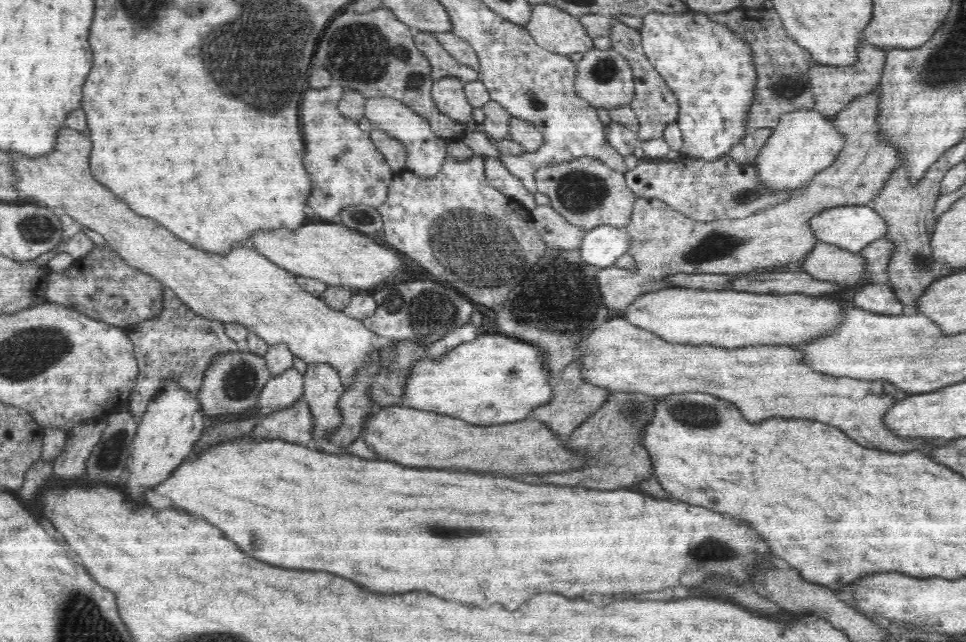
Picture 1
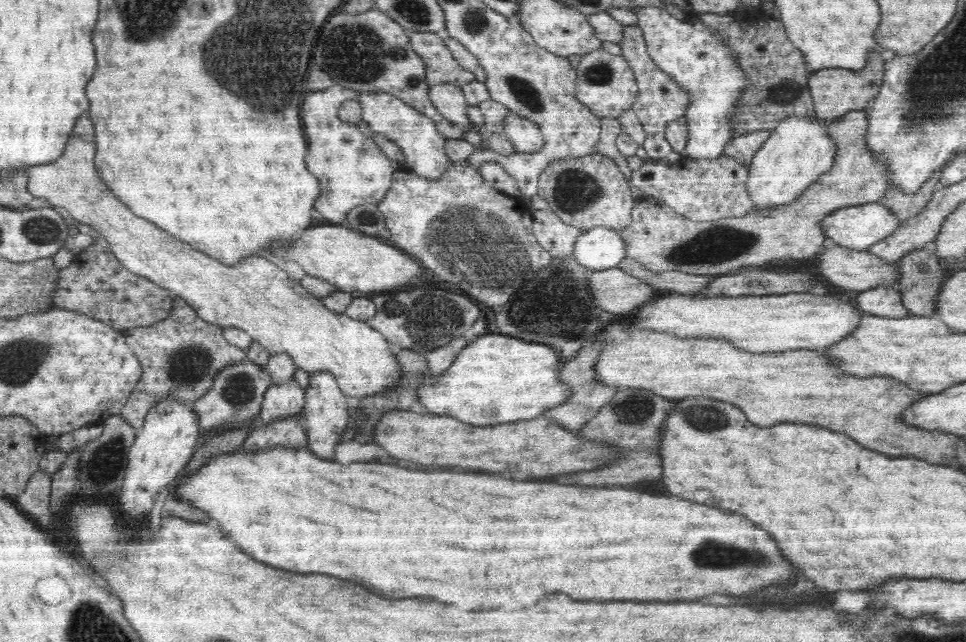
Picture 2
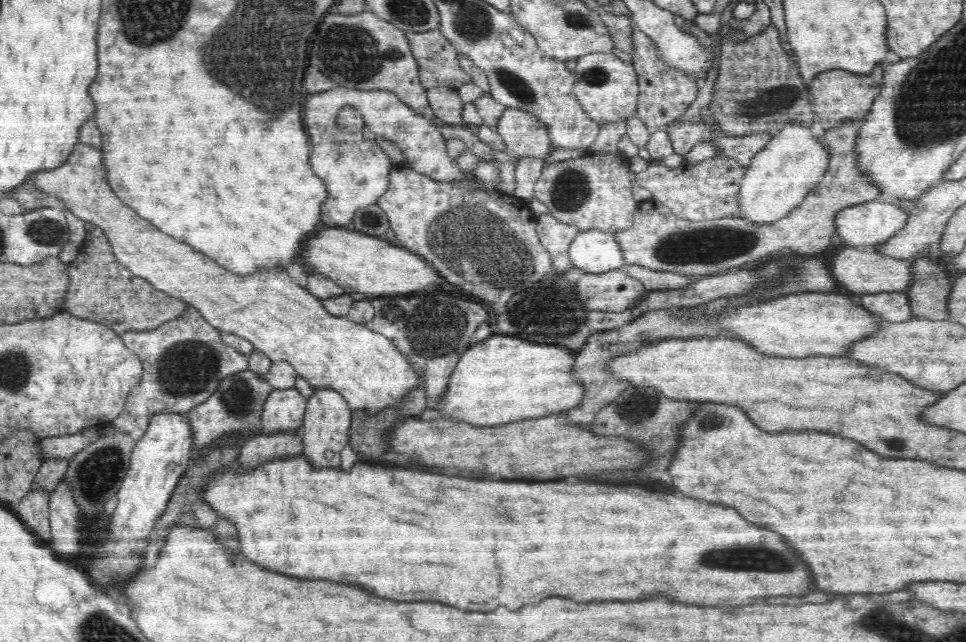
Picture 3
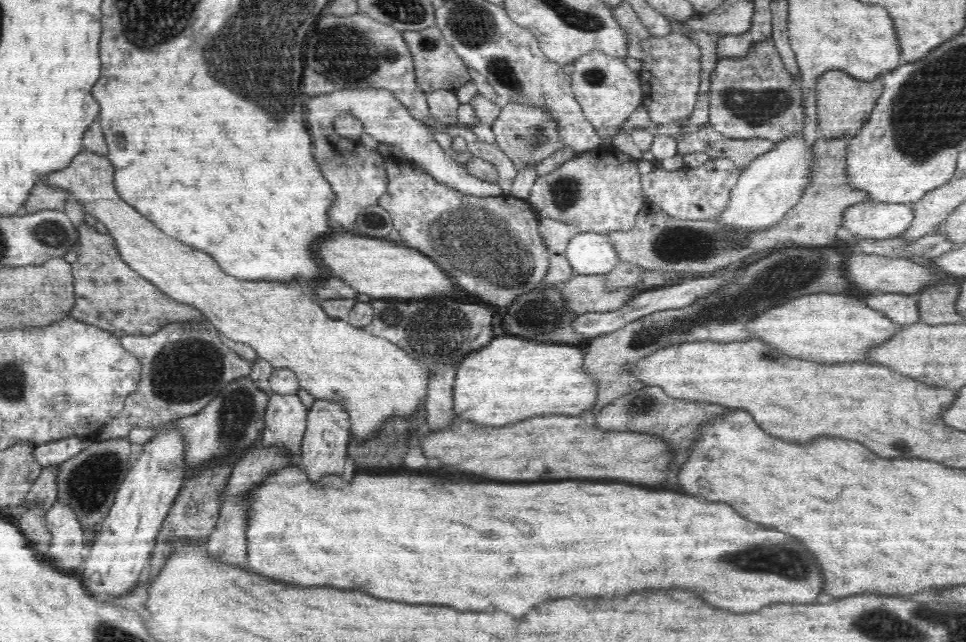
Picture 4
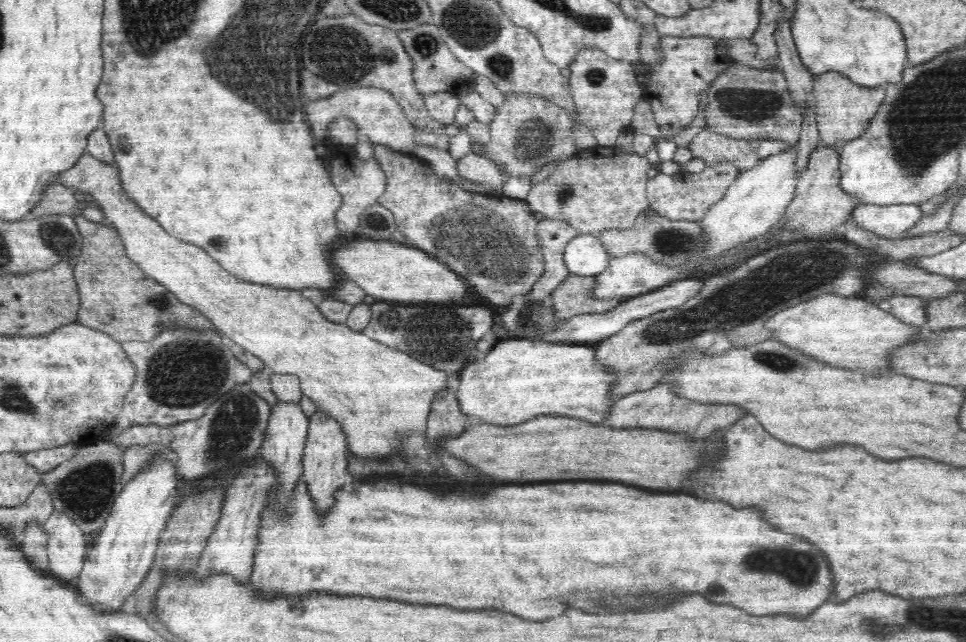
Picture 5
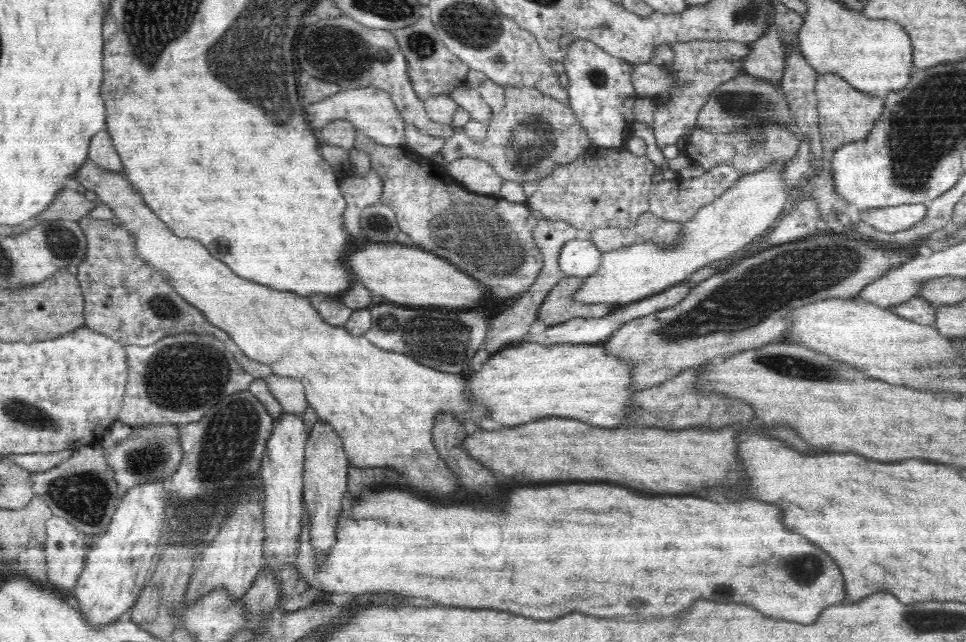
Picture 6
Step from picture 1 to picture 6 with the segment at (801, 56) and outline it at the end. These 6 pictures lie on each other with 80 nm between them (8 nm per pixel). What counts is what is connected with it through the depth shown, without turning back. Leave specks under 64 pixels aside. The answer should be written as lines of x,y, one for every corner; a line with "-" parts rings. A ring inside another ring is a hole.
746,72
716,87
697,113
697,127
715,131
740,132
746,128
748,132
750,128
758,128
758,124
776,124
777,121
786,125
790,132
798,133
798,125
792,119
792,111
784,96
783,87
774,87
772,83
752,78

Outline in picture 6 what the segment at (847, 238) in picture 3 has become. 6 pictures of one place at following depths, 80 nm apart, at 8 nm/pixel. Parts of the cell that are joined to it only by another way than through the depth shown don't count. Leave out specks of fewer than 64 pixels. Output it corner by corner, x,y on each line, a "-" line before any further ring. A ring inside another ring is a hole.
927,204
900,205
859,211
859,220
882,232
894,233
919,223
927,213

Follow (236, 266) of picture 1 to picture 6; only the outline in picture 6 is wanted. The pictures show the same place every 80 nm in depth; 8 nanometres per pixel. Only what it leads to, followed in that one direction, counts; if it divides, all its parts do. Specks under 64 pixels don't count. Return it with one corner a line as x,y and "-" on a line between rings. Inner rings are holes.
87,158
78,172
70,176
70,183
73,186
82,184
86,190
95,192
97,201
109,206
120,220
120,225
135,234
136,253
140,259
160,270
180,297
202,311
214,326
227,332
229,338
248,358
268,365
274,375
300,380
307,402
314,408
320,422
328,424
336,431
352,467
396,468
404,474
404,482
408,488
430,496
452,496
454,492
458,492
456,476
446,468
444,460
438,458
436,448
432,446
430,432
434,416
442,410
450,410
450,413
454,413
462,422
480,422
488,416
486,412
490,409
486,404
470,400
471,391
467,388
465,374
438,372
416,362
408,355
385,351
374,346
364,335
352,336
346,327
326,323
307,298
295,292
279,291
265,284
240,278
227,265
212,257
202,242
176,236
172,229
148,208
143,196
122,173
108,171

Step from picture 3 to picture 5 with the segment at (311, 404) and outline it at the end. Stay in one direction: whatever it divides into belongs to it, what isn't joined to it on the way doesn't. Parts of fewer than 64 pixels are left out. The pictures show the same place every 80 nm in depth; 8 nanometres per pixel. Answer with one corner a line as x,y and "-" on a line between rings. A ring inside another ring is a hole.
317,408
317,411
309,417
307,439
303,452
303,479
305,490
308,490
313,506
320,508
322,512
334,504
334,500
332,500
334,490
340,490
340,486
346,482
348,455
348,443
344,438
344,431
341,430
336,419
329,418
328,414

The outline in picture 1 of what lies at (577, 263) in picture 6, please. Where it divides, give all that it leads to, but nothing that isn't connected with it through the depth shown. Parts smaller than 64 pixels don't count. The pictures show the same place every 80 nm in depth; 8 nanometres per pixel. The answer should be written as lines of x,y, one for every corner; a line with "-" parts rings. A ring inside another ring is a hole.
602,225
585,231
580,252
584,263
606,268
615,265
618,258
626,255
632,244
625,227

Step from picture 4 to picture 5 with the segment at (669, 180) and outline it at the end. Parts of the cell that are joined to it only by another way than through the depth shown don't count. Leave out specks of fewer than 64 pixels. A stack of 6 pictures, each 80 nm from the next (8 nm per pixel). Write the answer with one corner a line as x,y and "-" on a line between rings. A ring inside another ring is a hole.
728,161
713,164
711,167
706,165
702,171
694,175
682,172
666,175
660,171
647,180
649,206
660,216
668,217
670,220
698,221
712,204
716,204
716,201
724,196
740,173
741,170

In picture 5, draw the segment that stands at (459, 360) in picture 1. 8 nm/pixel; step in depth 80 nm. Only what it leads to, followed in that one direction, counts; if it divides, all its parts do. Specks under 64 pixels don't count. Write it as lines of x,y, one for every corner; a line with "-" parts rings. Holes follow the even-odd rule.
500,337
484,358
470,360
470,363
458,372
455,395
462,414
478,416
480,420
496,426
512,426
536,418
540,414
558,414
582,418
588,422
606,424
610,418
610,410
616,404
612,393
619,374
608,365
602,365
596,359
596,349
591,344
579,343
547,343
533,338

